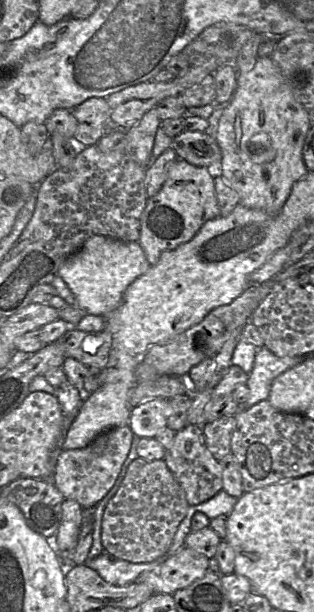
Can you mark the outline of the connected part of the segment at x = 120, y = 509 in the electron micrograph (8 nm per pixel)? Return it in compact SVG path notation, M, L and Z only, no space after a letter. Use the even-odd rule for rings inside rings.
M136 458L116 494L107 503L101 527L104 552L131 563L150 563L165 554L190 505L166 462Z

